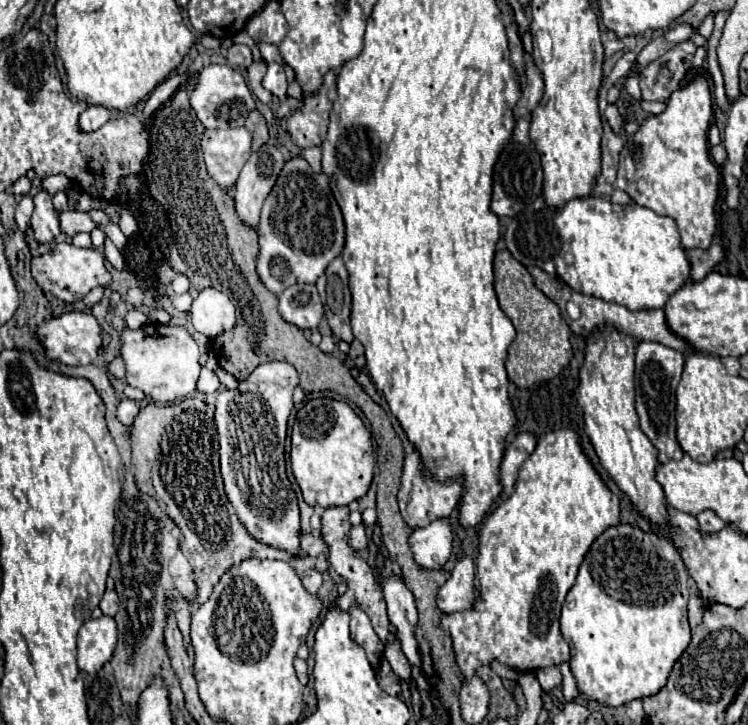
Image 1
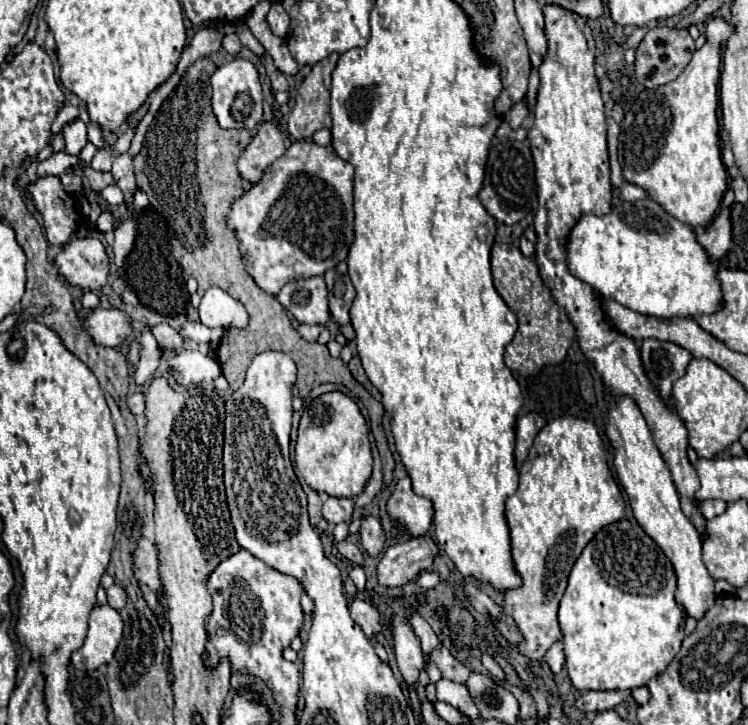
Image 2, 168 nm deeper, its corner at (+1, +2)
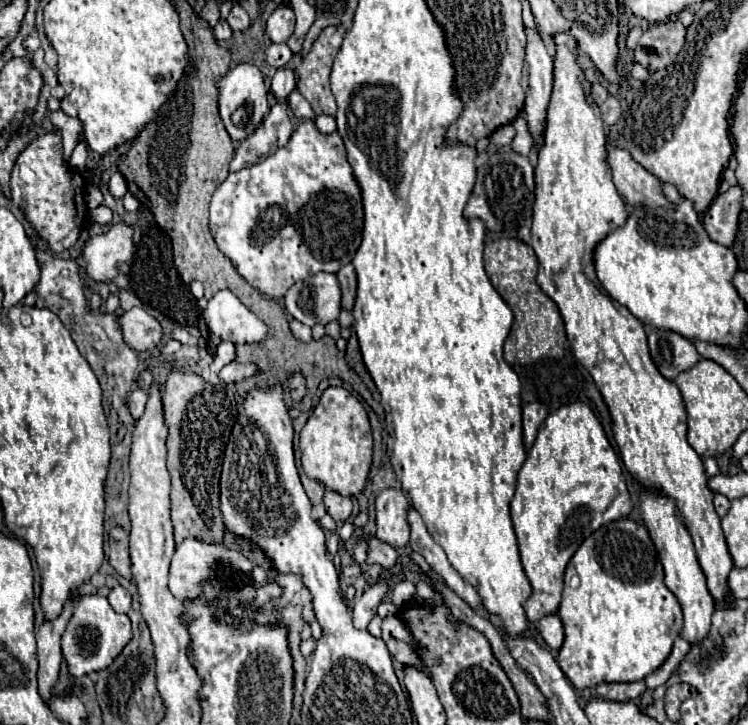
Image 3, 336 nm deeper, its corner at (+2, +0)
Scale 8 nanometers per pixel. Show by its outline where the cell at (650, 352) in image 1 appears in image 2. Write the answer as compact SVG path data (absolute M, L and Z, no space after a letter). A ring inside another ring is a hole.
M644 339L640 345L640 357L646 377L650 379L654 391L670 407L672 385L686 373L692 355L676 343Z

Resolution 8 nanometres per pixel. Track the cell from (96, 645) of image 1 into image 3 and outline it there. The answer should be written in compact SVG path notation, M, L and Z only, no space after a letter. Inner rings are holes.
M83 595L75 613L67 623L67 629L61 637L63 657L69 665L69 673L73 677L83 677L93 671L101 671L113 663L113 659L121 653L121 649L131 641L131 621L127 615L119 615L109 605L103 595Z

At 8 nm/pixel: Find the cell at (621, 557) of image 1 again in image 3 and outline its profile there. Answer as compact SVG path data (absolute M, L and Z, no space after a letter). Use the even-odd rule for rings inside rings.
M633 519L611 521L593 531L581 543L565 569L565 589L559 603L565 641L559 649L557 663L577 689L595 687L601 681L641 681L649 673L657 671L669 657L673 647L673 637L669 637L669 631L679 609L679 601L663 583L663 567L647 529L643 525L637 525Z

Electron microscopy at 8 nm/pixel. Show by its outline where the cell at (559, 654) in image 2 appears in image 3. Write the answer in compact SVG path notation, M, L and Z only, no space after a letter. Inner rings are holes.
M551 613L551 615L545 615L539 623L537 623L537 629L543 637L543 641L547 643L547 647L551 647L553 651L557 651L561 645L563 645L563 625L561 625L561 619L559 619L559 613Z

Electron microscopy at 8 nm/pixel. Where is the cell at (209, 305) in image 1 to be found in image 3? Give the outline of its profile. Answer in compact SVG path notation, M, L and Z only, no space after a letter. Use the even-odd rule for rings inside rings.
M219 291L203 313L207 327L223 341L231 343L259 343L267 337L269 327L249 311L231 291Z

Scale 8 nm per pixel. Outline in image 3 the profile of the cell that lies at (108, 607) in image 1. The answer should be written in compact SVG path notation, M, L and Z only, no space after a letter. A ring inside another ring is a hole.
M115 587L115 589L111 589L111 593L109 593L109 603L111 603L111 607L117 611L117 613L127 613L129 609L131 609L131 593L125 589L125 587Z

